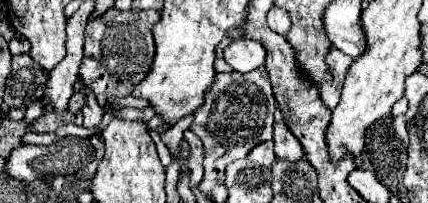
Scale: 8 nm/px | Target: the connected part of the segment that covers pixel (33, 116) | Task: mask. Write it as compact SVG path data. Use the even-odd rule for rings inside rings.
M45 98L43 100L37 100L37 102L31 102L29 106L27 106L27 110L25 110L25 122L33 122L33 120L37 120L43 112L45 112Z

